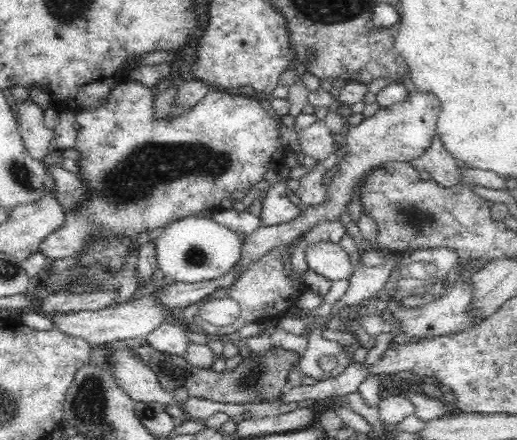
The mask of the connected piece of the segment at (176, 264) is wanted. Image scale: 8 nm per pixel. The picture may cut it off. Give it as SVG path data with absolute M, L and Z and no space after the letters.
M189 216L179 219L156 239L158 275L170 277L175 283L196 284L217 280L234 271L241 254L239 236L212 218Z

